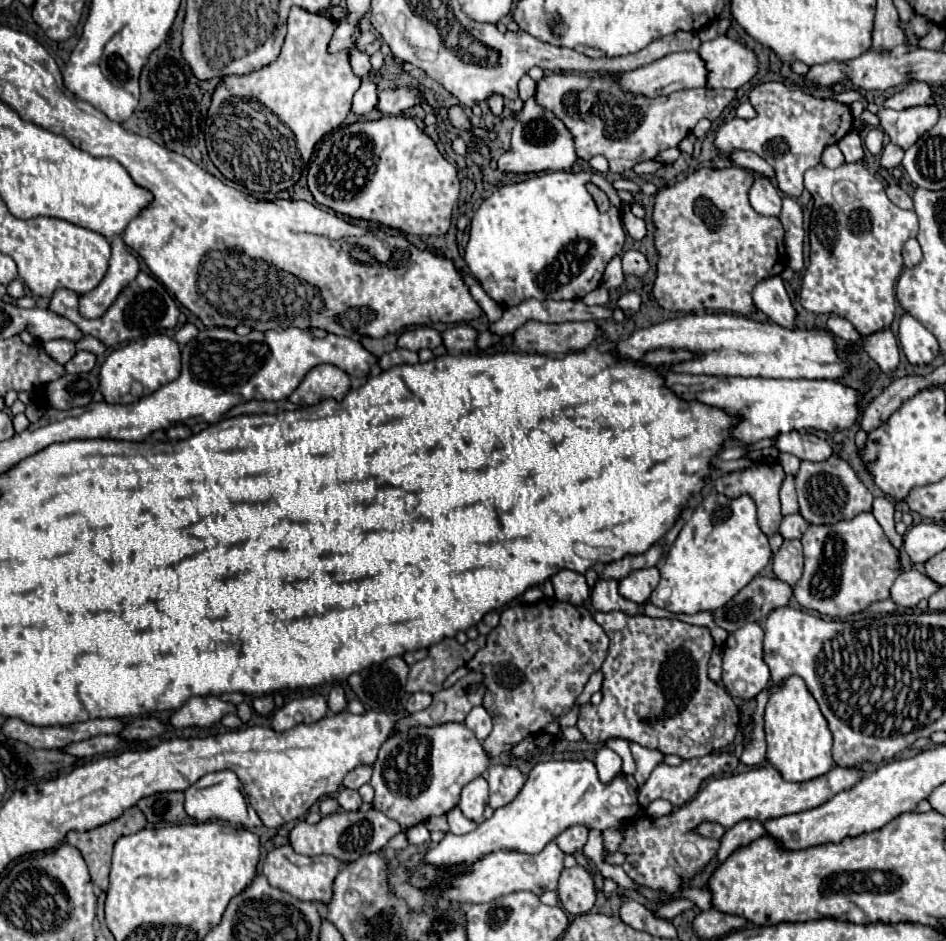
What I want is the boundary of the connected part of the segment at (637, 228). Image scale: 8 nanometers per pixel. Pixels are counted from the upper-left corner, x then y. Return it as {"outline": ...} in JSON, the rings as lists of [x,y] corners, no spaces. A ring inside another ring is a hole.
{"outline":[[[626,209],[624,211],[624,229],[626,229],[626,233],[630,235],[630,237],[634,237],[636,241],[642,241],[644,237],[646,237],[646,221],[644,219],[640,219],[640,217],[636,217],[630,209]]]}

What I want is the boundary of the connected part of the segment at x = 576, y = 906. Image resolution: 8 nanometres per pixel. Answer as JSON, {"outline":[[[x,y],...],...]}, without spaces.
{"outline":[[[582,865],[564,869],[556,891],[564,911],[570,915],[584,915],[594,907],[596,901],[594,881],[592,875]]]}

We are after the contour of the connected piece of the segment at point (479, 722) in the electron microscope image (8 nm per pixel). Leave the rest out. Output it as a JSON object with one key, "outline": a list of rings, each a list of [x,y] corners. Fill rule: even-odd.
{"outline":[[[474,707],[474,709],[468,713],[464,725],[466,725],[470,731],[474,731],[474,735],[476,735],[478,741],[484,741],[484,739],[490,735],[490,731],[492,731],[492,719],[490,719],[490,715],[484,711],[484,707]]]}

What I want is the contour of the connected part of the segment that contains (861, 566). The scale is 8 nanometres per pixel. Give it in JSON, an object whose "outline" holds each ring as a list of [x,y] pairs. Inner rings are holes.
{"outline":[[[860,513],[850,521],[840,521],[832,527],[810,525],[802,535],[804,545],[804,575],[794,587],[794,597],[798,603],[810,611],[818,611],[828,617],[848,617],[862,613],[870,603],[890,597],[890,587],[900,575],[900,555],[884,535],[880,523],[872,513]]]}

